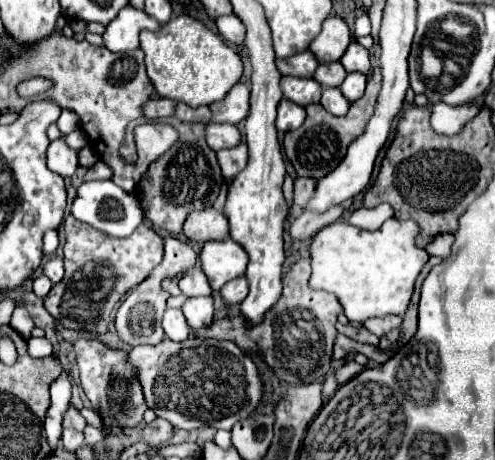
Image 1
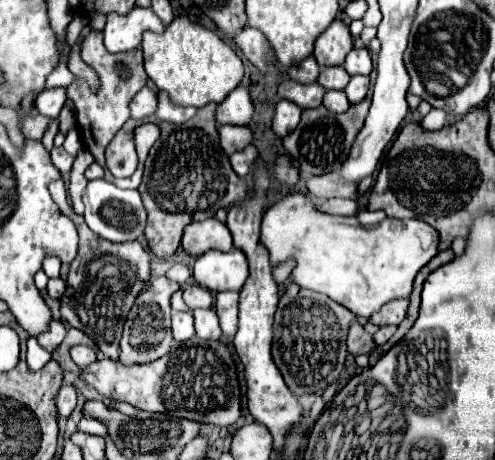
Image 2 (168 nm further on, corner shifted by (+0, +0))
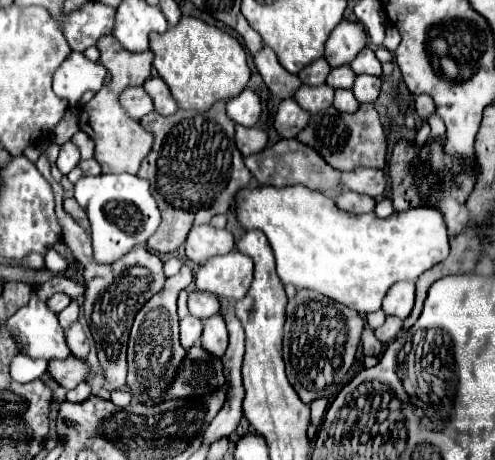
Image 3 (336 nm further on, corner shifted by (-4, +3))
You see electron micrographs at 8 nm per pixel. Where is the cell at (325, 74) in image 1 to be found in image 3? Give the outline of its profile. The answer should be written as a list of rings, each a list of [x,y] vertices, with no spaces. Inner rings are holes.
[[[347,65],[331,69],[331,73],[327,75],[327,85],[331,85],[333,89],[339,89],[339,87],[351,89],[353,81],[355,81],[355,73],[353,73],[353,69],[347,67]]]

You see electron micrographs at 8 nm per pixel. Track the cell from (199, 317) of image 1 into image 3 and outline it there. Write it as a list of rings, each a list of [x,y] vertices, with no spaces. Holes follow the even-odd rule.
[[[217,313],[213,317],[209,317],[203,323],[203,335],[201,335],[201,343],[209,353],[215,353],[215,357],[223,357],[225,349],[227,349],[227,327],[223,321],[223,315]]]

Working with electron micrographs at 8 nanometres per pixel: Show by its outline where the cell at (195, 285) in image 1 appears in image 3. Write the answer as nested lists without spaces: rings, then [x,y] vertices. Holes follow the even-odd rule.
[[[191,291],[189,293],[189,311],[191,315],[199,317],[199,319],[209,319],[211,315],[219,313],[221,305],[219,299],[211,293],[203,293],[203,291]]]

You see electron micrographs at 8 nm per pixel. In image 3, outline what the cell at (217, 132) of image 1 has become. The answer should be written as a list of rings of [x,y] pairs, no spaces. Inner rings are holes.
[[[235,125],[235,143],[243,155],[259,153],[267,145],[267,133],[259,127],[243,127]]]

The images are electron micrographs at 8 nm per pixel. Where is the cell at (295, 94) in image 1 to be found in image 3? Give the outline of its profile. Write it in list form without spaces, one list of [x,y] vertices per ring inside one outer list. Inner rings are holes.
[[[301,85],[293,99],[309,113],[317,113],[319,109],[327,109],[333,103],[333,89],[329,85],[319,85],[319,87],[309,87]]]

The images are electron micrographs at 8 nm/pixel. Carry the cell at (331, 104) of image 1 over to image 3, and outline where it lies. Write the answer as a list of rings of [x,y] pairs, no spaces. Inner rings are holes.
[[[335,89],[333,107],[343,113],[355,113],[355,109],[359,109],[359,101],[355,99],[351,89]]]

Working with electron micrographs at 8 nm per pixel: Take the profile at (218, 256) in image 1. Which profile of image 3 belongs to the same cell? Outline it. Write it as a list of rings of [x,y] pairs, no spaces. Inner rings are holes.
[[[233,249],[227,255],[211,257],[207,263],[203,263],[195,275],[195,285],[199,291],[239,301],[247,293],[251,279],[253,279],[251,257]]]

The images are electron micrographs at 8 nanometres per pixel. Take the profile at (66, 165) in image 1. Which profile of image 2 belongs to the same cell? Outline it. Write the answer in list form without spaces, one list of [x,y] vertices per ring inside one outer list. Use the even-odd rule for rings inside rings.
[[[53,148],[53,150],[51,150],[51,162],[53,162],[53,166],[55,166],[63,176],[71,172],[73,158],[65,152],[65,148]]]

